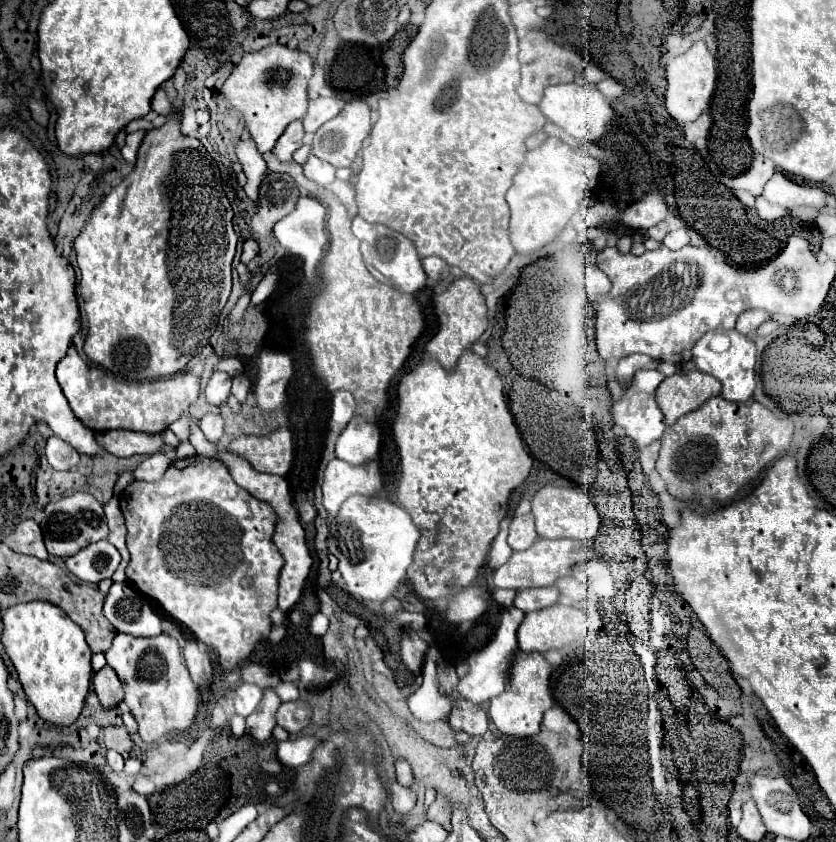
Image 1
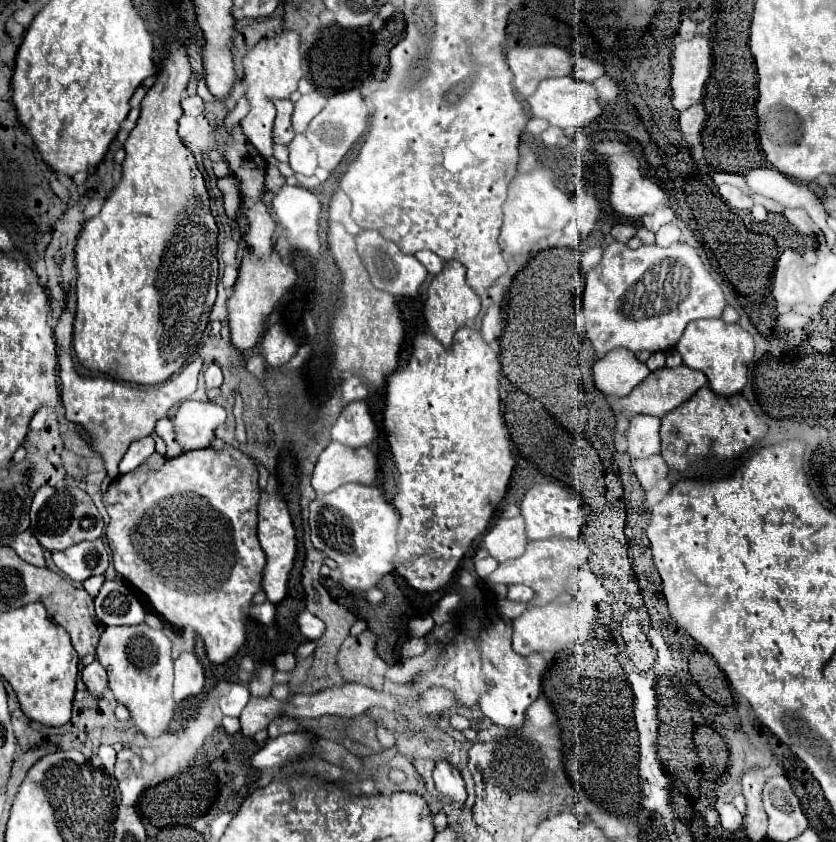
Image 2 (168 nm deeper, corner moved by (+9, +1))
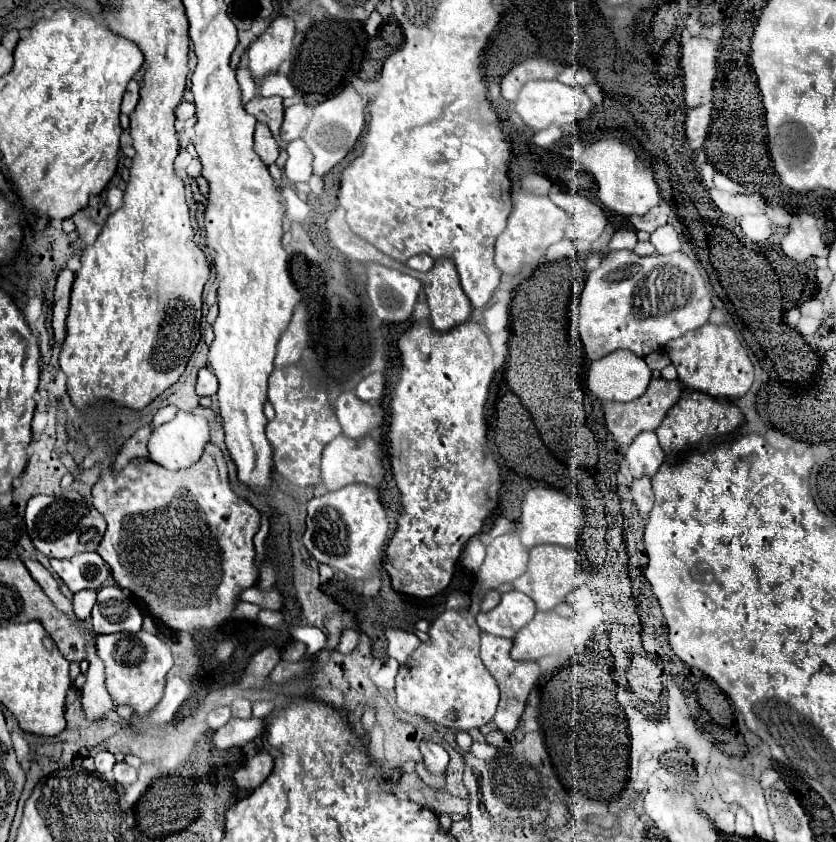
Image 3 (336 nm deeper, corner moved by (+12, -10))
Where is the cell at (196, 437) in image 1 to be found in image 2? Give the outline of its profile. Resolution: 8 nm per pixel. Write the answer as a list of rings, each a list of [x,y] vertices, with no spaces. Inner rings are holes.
[[[68,305],[68,309],[62,313],[54,329],[56,347],[58,347],[58,367],[60,367],[60,397],[64,403],[66,419],[72,423],[80,423],[94,437],[94,449],[102,455],[108,477],[116,479],[118,463],[122,455],[126,453],[128,445],[136,439],[152,435],[156,423],[164,417],[170,417],[170,411],[174,405],[178,405],[182,399],[192,397],[192,393],[197,389],[198,373],[203,367],[202,358],[198,356],[180,373],[172,375],[168,381],[150,389],[140,388],[106,376],[85,377],[76,371],[76,365],[70,355],[72,323],[74,323],[74,311],[72,311],[72,305]]]

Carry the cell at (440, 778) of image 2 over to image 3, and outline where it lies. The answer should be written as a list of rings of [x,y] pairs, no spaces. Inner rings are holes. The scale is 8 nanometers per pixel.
[[[421,740],[419,750],[421,750],[423,758],[425,758],[425,766],[433,774],[445,774],[447,762],[449,762],[449,754],[447,754],[447,750],[441,744],[431,742],[431,740]]]

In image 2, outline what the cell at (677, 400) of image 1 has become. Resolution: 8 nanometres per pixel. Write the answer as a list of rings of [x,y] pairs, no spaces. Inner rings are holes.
[[[680,365],[680,367],[674,367],[674,369],[664,367],[664,369],[658,369],[658,371],[652,371],[650,377],[646,377],[644,383],[640,383],[638,387],[634,387],[630,395],[618,399],[616,405],[614,405],[614,411],[626,413],[626,415],[644,413],[644,415],[664,417],[666,413],[674,411],[678,405],[686,403],[706,383],[708,383],[706,381],[706,375],[702,375],[700,371],[694,371],[694,369],[686,367],[686,365]]]

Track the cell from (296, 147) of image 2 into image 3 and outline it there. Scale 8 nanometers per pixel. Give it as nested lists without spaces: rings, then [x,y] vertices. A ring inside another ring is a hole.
[[[297,138],[287,146],[289,152],[289,160],[285,164],[285,174],[291,182],[309,182],[311,178],[311,162],[313,162],[313,154],[307,148],[305,140]]]

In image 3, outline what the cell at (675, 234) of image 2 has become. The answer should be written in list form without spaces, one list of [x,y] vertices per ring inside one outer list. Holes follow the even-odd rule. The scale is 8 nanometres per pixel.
[[[671,224],[659,226],[653,234],[651,234],[651,244],[657,248],[659,254],[669,254],[669,252],[677,252],[681,248],[677,230]]]

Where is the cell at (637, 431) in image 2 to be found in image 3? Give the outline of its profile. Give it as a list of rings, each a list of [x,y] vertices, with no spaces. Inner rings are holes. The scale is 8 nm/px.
[[[645,432],[633,440],[633,444],[625,452],[625,460],[629,464],[629,470],[633,478],[643,478],[657,472],[659,464],[663,462],[663,450],[657,442],[657,434]]]

